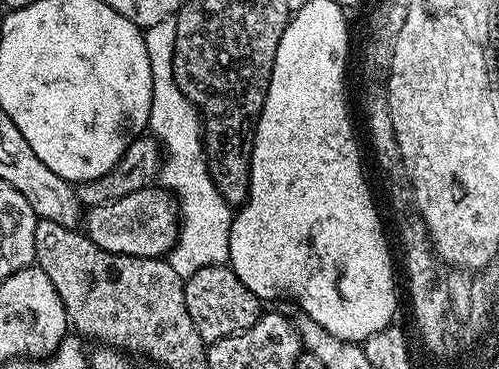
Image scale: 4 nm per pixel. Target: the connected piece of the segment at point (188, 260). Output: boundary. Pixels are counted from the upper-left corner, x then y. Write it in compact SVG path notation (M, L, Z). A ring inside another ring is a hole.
M174 17L166 18L165 21L159 21L157 24L148 27L144 31L144 38L146 40L146 51L149 55L149 62L150 62L150 71L153 72L153 99L152 103L150 104L150 120L148 122L148 129L150 133L154 136L155 140L160 144L163 157L161 160L161 165L157 170L157 182L160 187L164 191L170 192L172 190L173 193L179 197L179 202L177 200L177 214L181 221L178 223L178 237L175 240L175 245L171 247L169 251L169 261L171 263L171 267L173 268L173 272L177 272L179 277L186 280L193 277L199 270L203 268L209 268L210 266L221 266L224 265L229 259L229 232L231 231L231 220L233 217L233 208L227 203L217 184L215 183L214 179L211 178L211 169L207 165L206 159L206 149L205 149L205 139L203 136L203 127L202 127L202 115L200 109L196 106L196 104L188 99L186 94L180 90L180 86L176 83L175 73L173 72L172 68L172 60L173 56L175 55L175 48L176 48L176 22Z

